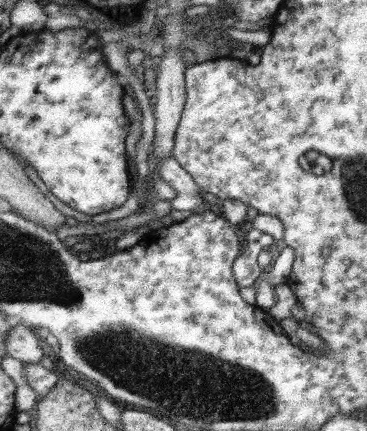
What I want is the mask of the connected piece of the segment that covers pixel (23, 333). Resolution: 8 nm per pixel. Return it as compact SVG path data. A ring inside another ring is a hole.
M21 323L12 324L5 333L5 354L23 363L37 363L43 356L37 335Z

